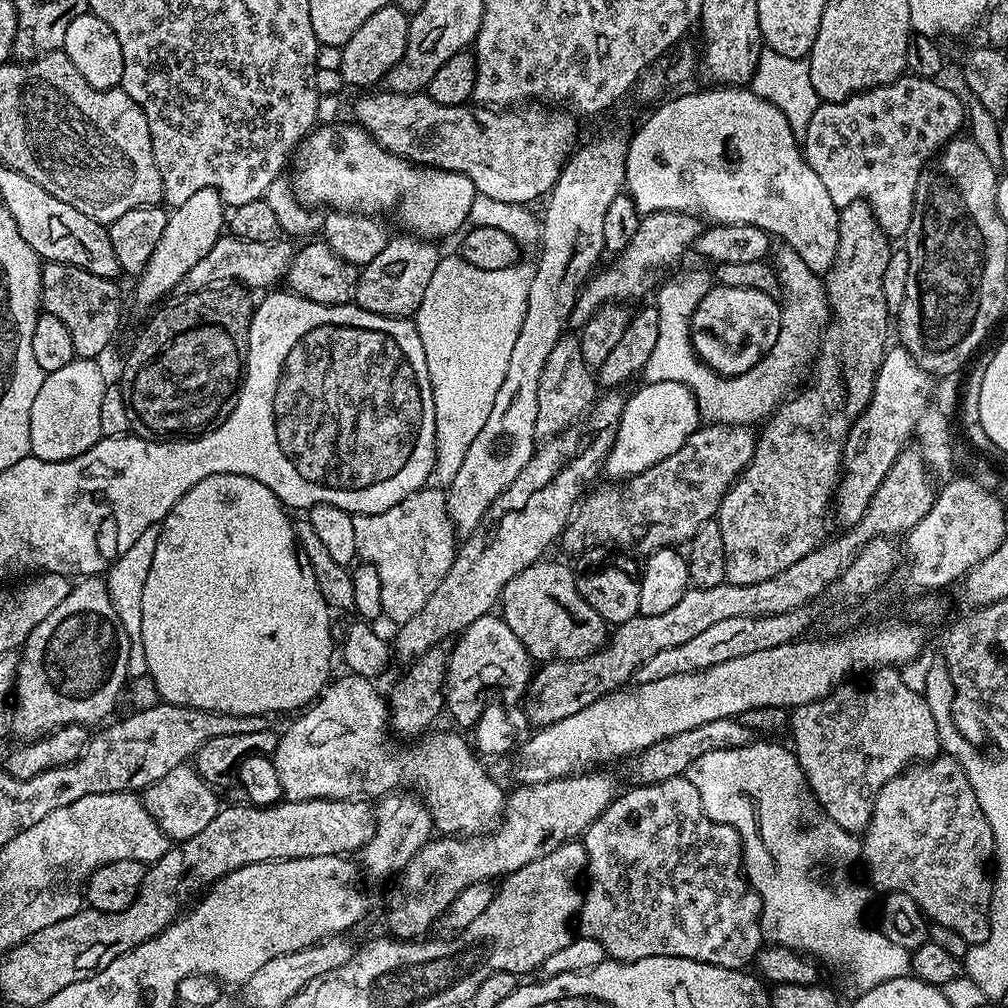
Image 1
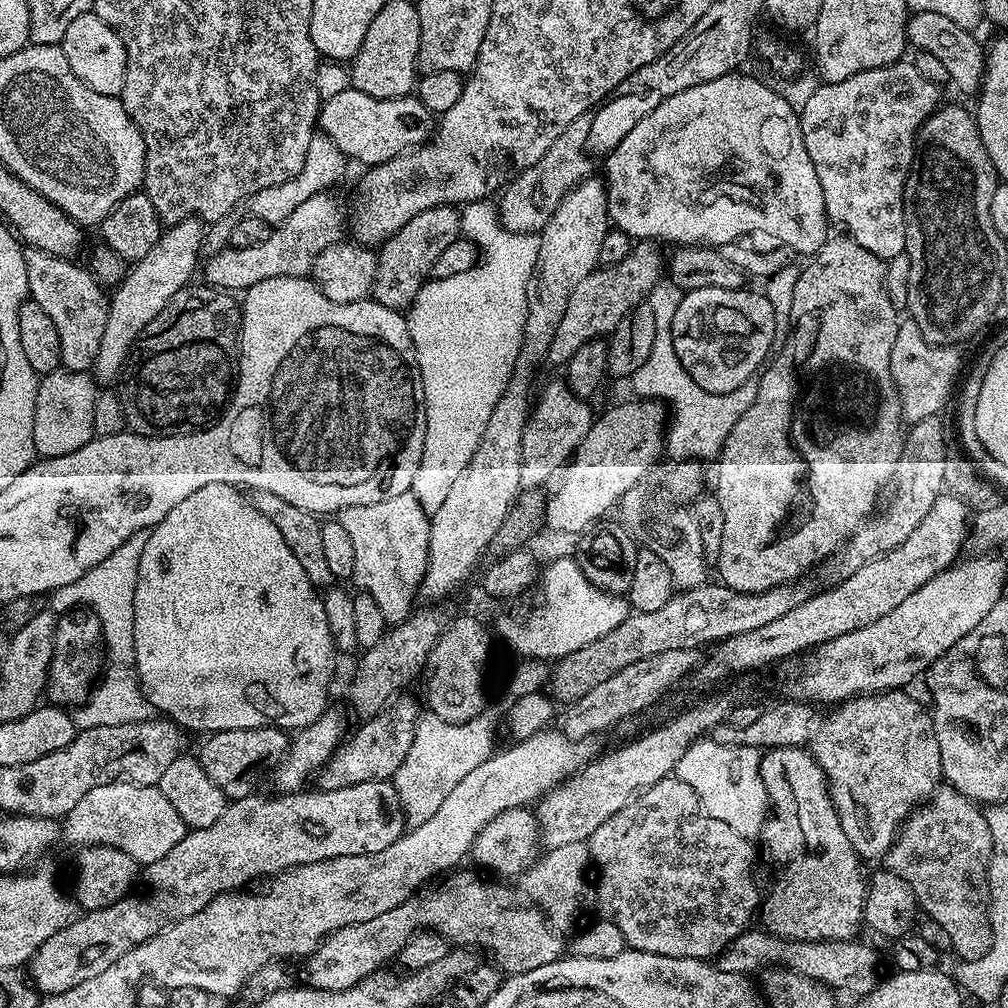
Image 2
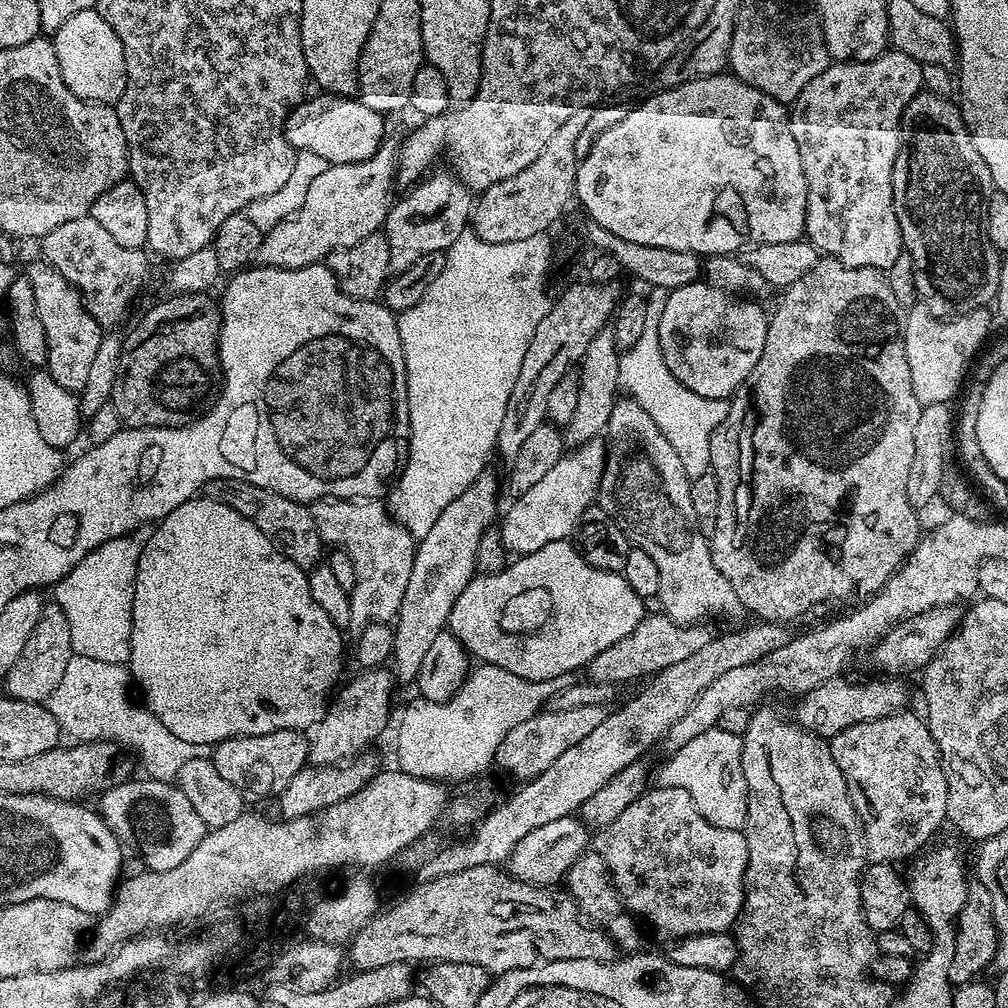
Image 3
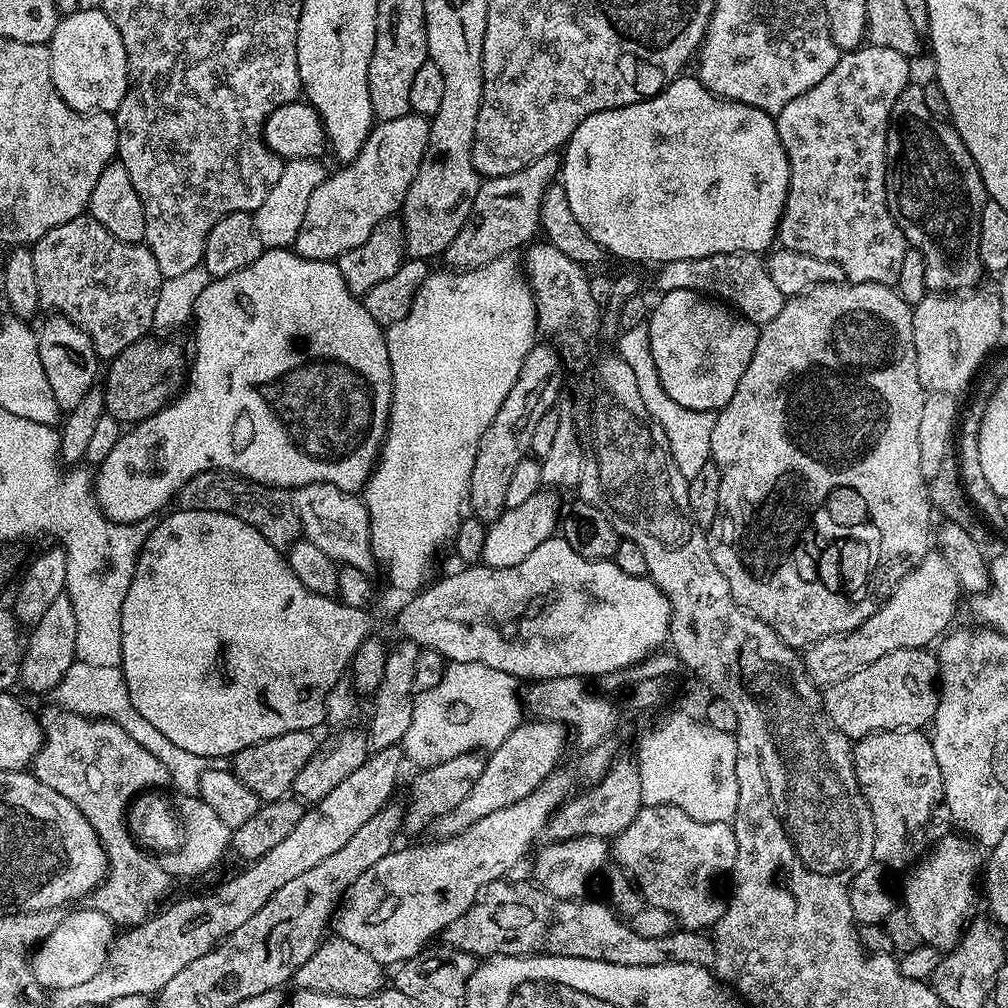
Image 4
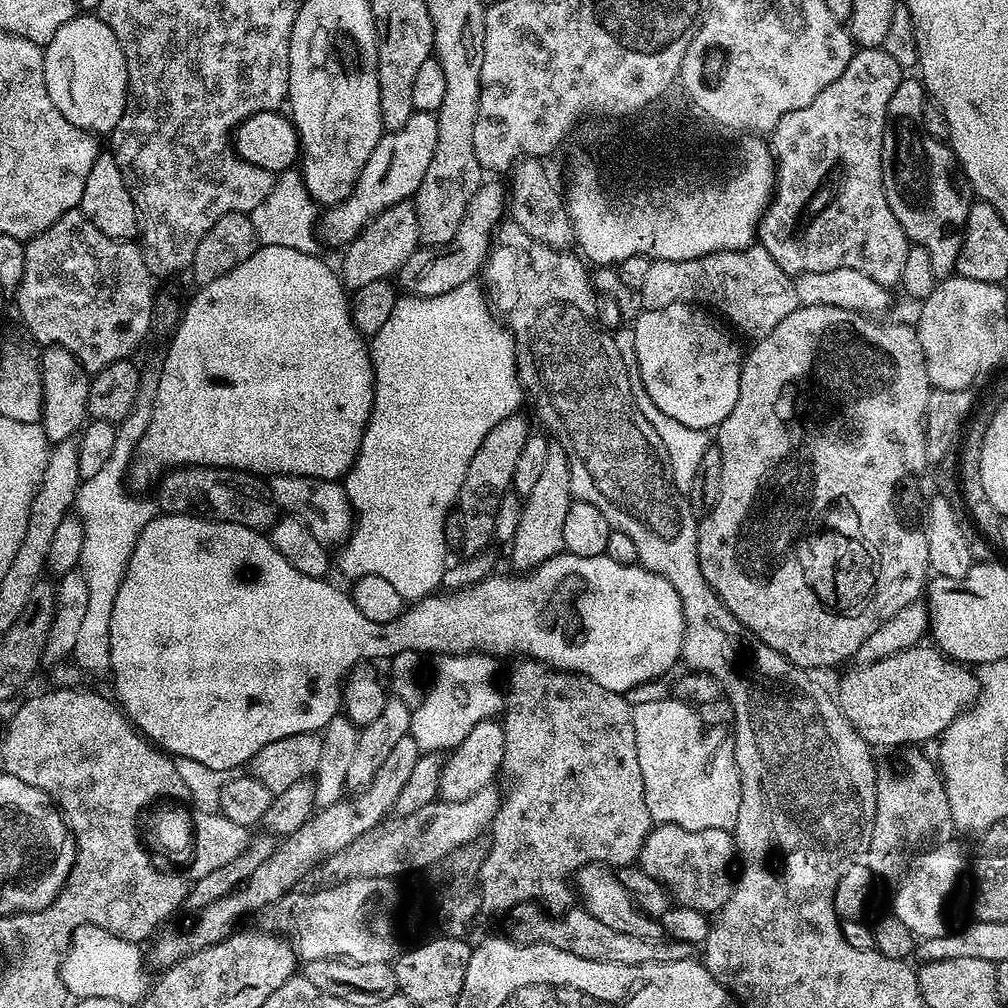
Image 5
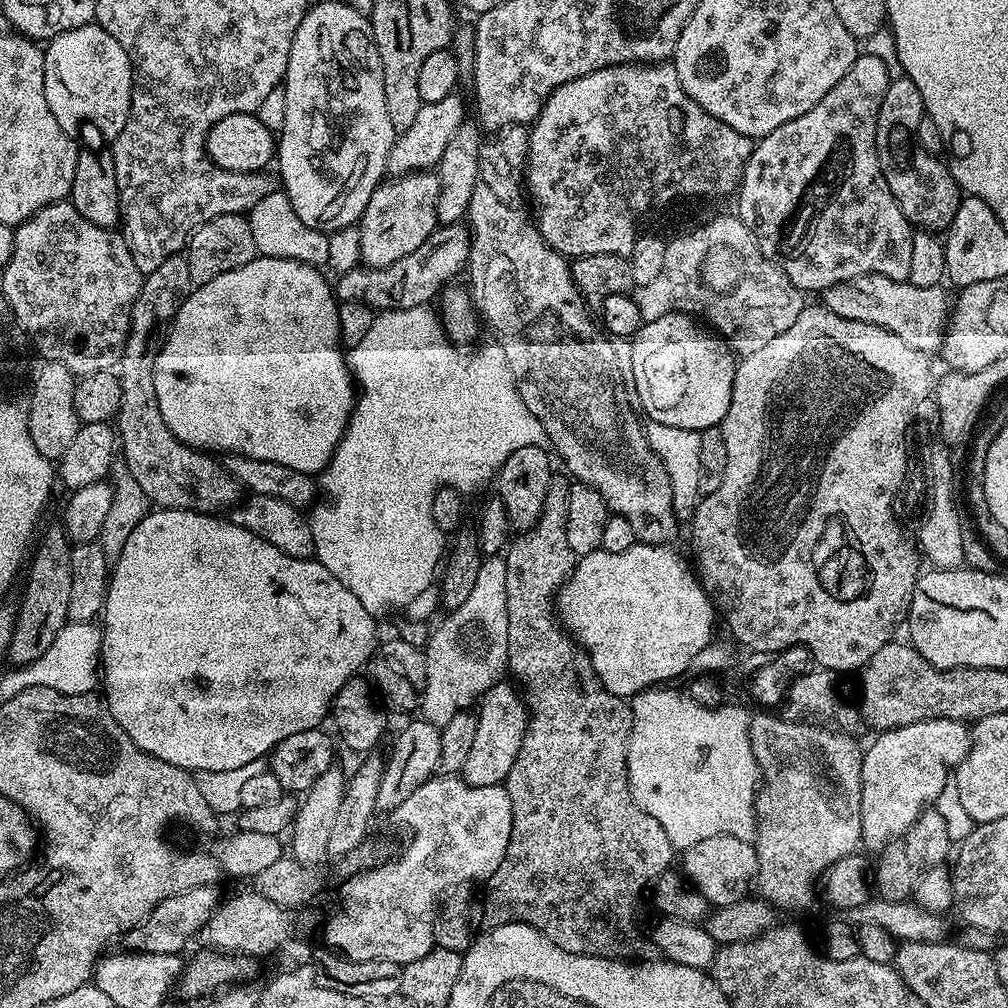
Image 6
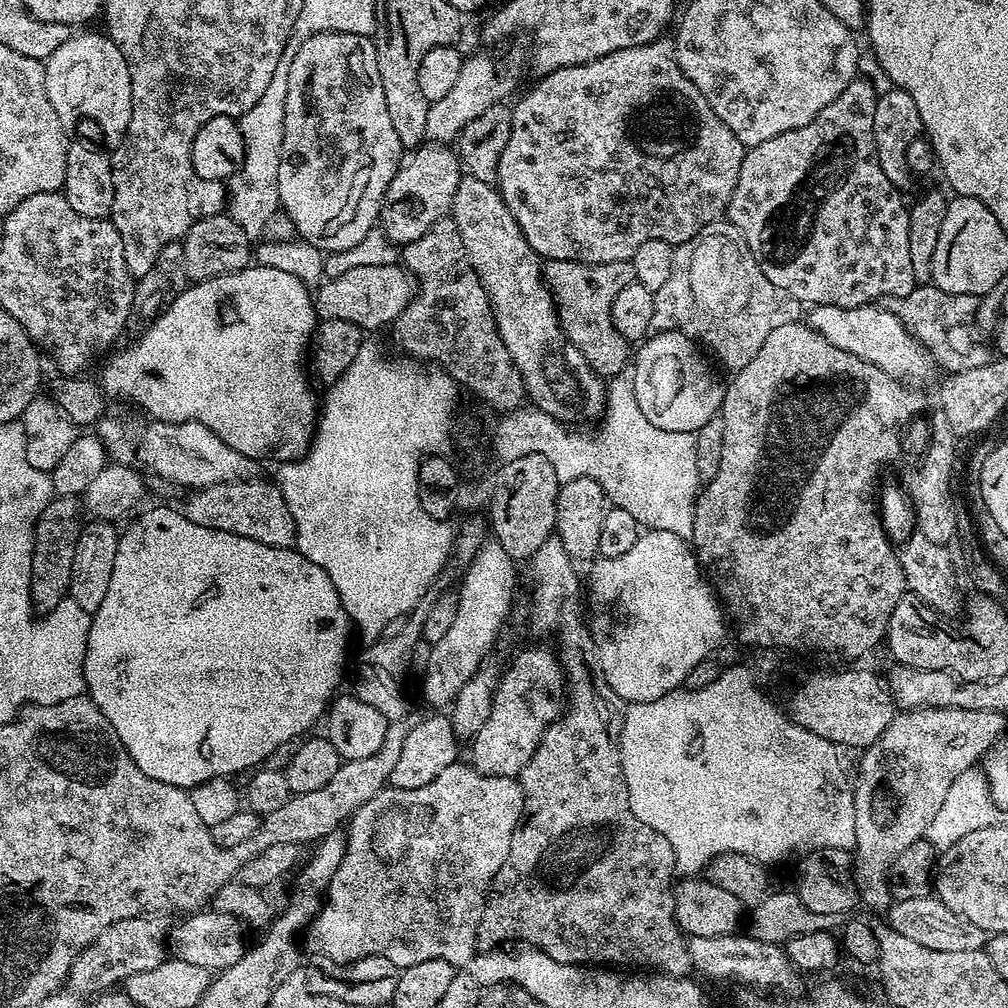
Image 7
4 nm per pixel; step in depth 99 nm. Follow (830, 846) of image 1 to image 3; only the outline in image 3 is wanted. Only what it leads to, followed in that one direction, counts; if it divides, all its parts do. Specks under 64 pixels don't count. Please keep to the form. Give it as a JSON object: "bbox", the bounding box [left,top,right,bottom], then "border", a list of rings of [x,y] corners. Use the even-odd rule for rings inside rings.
{"bbox":[660,727,748,829],"border":[[[715,727],[675,749],[660,768],[661,788],[681,788],[694,798],[694,806],[714,826],[743,829],[748,813],[748,787],[742,770],[742,739]]]}

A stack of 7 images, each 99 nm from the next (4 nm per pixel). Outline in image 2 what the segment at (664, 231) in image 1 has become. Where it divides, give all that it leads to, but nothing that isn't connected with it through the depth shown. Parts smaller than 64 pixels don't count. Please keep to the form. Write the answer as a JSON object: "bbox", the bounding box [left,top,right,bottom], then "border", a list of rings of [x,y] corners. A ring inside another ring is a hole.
{"bbox":[547,242,666,366],"border":[[[636,242],[631,251],[616,265],[597,267],[595,272],[586,274],[578,286],[574,286],[574,294],[570,294],[570,302],[566,302],[566,314],[562,314],[562,322],[558,322],[558,330],[554,334],[554,342],[548,347],[547,363],[563,366],[586,342],[607,337],[639,304],[647,301],[656,283],[666,272],[666,260],[652,242]]]}

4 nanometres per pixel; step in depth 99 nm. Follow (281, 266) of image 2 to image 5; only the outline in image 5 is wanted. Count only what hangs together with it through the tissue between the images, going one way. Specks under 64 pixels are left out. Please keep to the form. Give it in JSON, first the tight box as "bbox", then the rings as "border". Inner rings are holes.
{"bbox":[318,111,438,250],"border":[[[415,111],[412,113],[410,122],[406,122],[406,126],[402,126],[402,130],[385,131],[384,135],[380,137],[378,146],[374,146],[374,154],[370,154],[370,162],[366,162],[366,166],[362,166],[362,174],[356,183],[355,190],[342,202],[323,209],[318,220],[319,239],[325,245],[326,243],[333,244],[337,250],[343,249],[374,217],[382,214],[382,210],[403,200],[412,200],[418,186],[422,186],[422,178],[426,178],[426,169],[434,159],[434,146],[438,146],[438,122],[435,115],[430,112]]]}

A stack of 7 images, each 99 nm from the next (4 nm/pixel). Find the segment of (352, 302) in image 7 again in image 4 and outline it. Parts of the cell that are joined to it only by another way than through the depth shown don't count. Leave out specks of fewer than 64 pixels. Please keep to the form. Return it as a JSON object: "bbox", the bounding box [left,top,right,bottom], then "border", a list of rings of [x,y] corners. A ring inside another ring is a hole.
{"bbox":[442,152,561,270],"border":[[[551,152],[514,174],[485,179],[462,230],[458,230],[454,242],[442,253],[442,260],[448,263],[445,265],[452,270],[481,268],[499,256],[515,253],[515,248],[531,245],[540,232],[542,198],[557,179],[561,163],[561,157]]]}

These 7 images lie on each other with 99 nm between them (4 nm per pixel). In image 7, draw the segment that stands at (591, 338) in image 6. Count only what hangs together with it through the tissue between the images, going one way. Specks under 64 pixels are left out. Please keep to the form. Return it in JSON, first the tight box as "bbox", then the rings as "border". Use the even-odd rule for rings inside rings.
{"bbox":[450,174,606,422],"border":[[[467,174],[461,175],[458,190],[454,190],[450,215],[458,226],[458,234],[462,234],[464,254],[478,274],[484,293],[488,296],[498,334],[502,342],[506,342],[506,350],[510,350],[510,358],[520,372],[527,399],[533,400],[536,403],[533,405],[539,411],[550,414],[555,420],[576,422],[572,420],[599,417],[606,403],[605,381],[584,357],[582,350],[578,350],[578,346],[568,341],[567,334],[560,327],[560,315],[556,312],[556,303],[552,301],[552,292],[544,283],[541,257],[536,255],[530,242],[526,242],[518,222],[514,222],[514,214],[510,214],[506,206],[503,195],[492,184]]]}

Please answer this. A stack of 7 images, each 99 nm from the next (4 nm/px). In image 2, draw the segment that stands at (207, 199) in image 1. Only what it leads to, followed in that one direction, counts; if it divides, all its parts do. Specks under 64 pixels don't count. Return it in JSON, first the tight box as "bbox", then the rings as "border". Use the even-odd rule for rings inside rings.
{"bbox":[90,218,205,386],"border":[[[195,218],[167,225],[161,231],[158,242],[152,247],[150,254],[135,261],[127,269],[124,279],[115,285],[108,302],[106,331],[102,333],[96,361],[90,369],[97,385],[112,386],[117,383],[128,354],[142,330],[160,313],[162,306],[166,306],[166,302],[170,302],[170,298],[178,294],[178,290],[189,287],[188,279],[191,278],[195,266],[197,269],[202,256],[205,231],[205,225]]]}

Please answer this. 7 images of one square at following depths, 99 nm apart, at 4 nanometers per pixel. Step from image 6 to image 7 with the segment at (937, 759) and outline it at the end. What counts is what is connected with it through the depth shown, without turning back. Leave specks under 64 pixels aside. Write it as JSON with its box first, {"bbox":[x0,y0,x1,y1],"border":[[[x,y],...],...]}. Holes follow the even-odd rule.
{"bbox":[854,708,1006,909],"border":[[[910,708],[895,713],[893,721],[882,736],[868,748],[863,749],[860,769],[854,772],[854,871],[856,895],[861,905],[868,908],[887,909],[893,903],[888,892],[890,866],[898,862],[902,850],[915,840],[925,839],[934,814],[938,814],[954,778],[966,770],[977,767],[990,749],[1001,739],[1006,717],[994,710],[958,710],[957,708]]]}

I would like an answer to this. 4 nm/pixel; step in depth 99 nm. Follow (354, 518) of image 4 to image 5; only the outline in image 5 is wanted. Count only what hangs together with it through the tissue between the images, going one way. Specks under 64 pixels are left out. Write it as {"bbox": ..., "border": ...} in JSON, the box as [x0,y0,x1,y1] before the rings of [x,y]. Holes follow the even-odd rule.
{"bbox":[267,474,354,546],"border":[[[276,474],[267,481],[267,486],[272,491],[277,509],[281,513],[298,518],[298,522],[302,522],[302,526],[306,526],[306,530],[310,530],[310,534],[318,538],[318,542],[325,546],[340,546],[352,535],[354,513],[343,483],[313,476]]]}

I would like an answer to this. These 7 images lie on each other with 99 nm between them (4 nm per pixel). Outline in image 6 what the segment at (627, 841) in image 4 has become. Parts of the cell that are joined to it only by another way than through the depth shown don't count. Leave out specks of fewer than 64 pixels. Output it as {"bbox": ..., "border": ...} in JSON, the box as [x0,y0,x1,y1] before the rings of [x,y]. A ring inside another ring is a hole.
{"bbox":[683,836,758,908],"border":[[[715,836],[706,838],[706,842],[698,842],[694,846],[683,849],[684,872],[687,883],[697,888],[716,908],[728,907],[747,897],[756,879],[758,858],[755,847],[749,841],[733,836]]]}

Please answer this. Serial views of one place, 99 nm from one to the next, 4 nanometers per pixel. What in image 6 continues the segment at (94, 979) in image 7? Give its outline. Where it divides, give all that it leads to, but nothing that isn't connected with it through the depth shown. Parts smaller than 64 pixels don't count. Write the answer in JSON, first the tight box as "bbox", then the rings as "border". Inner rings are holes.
{"bbox":[122,884,222,953],"border":[[[203,884],[194,890],[174,894],[170,898],[158,902],[156,909],[137,928],[132,928],[129,932],[124,933],[122,937],[123,947],[134,952],[183,953],[183,948],[195,936],[197,939],[203,933],[206,922],[210,922],[214,910],[220,907],[222,895],[220,896],[218,889],[216,884]]]}

